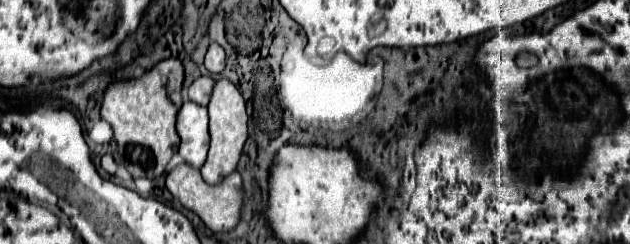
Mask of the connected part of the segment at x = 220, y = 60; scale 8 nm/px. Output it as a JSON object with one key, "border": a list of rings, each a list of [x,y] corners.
{"border":[[[211,43],[209,45],[209,51],[205,55],[205,67],[211,75],[221,75],[223,69],[225,69],[225,51],[221,45],[217,43]]]}

